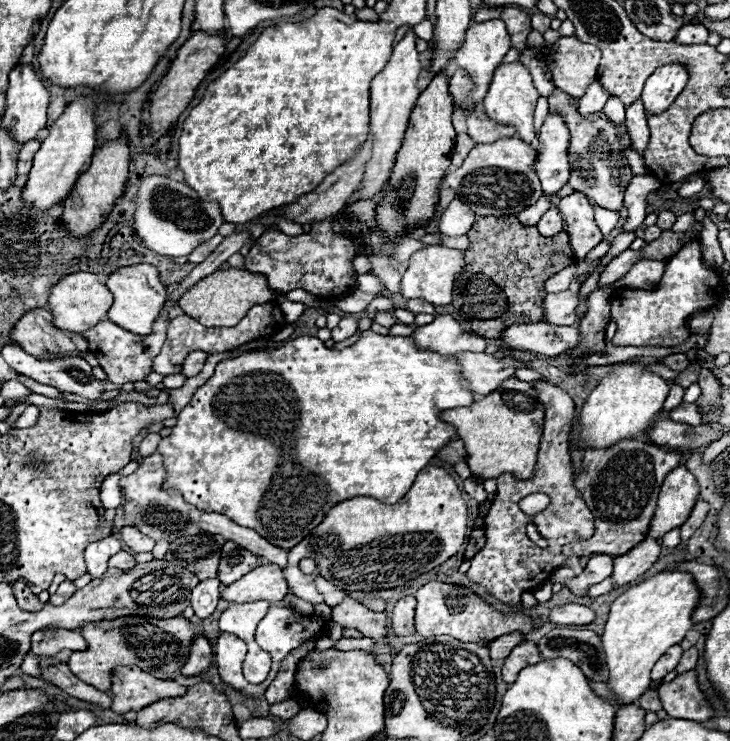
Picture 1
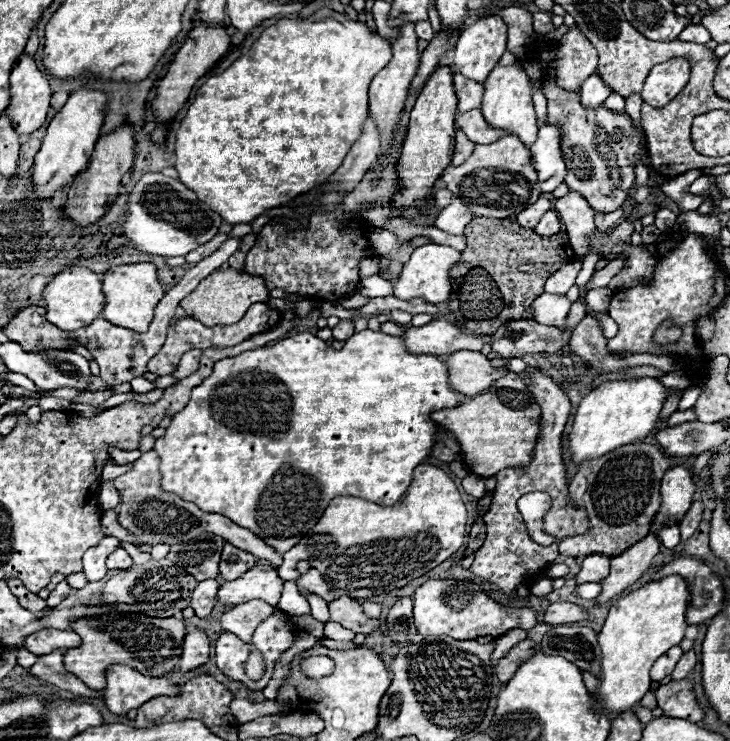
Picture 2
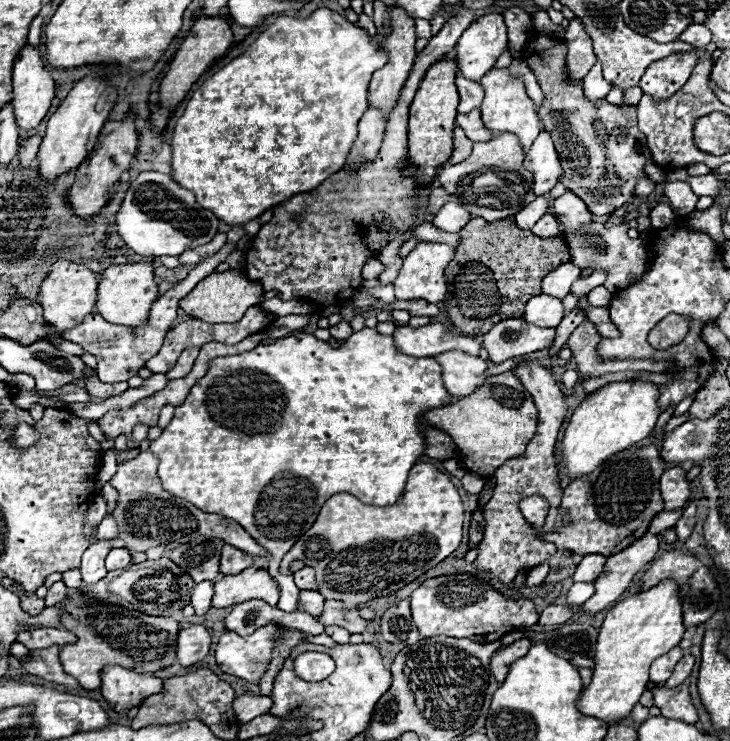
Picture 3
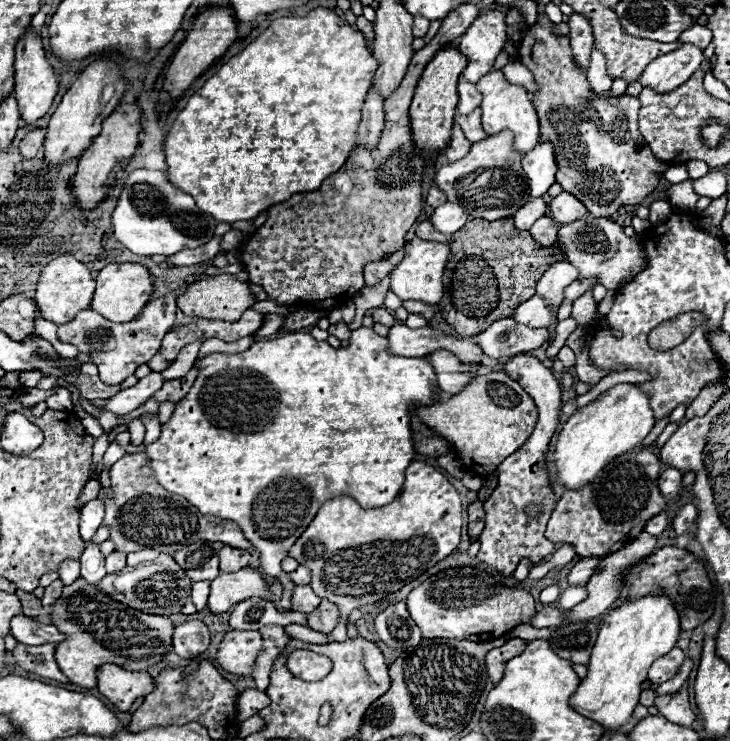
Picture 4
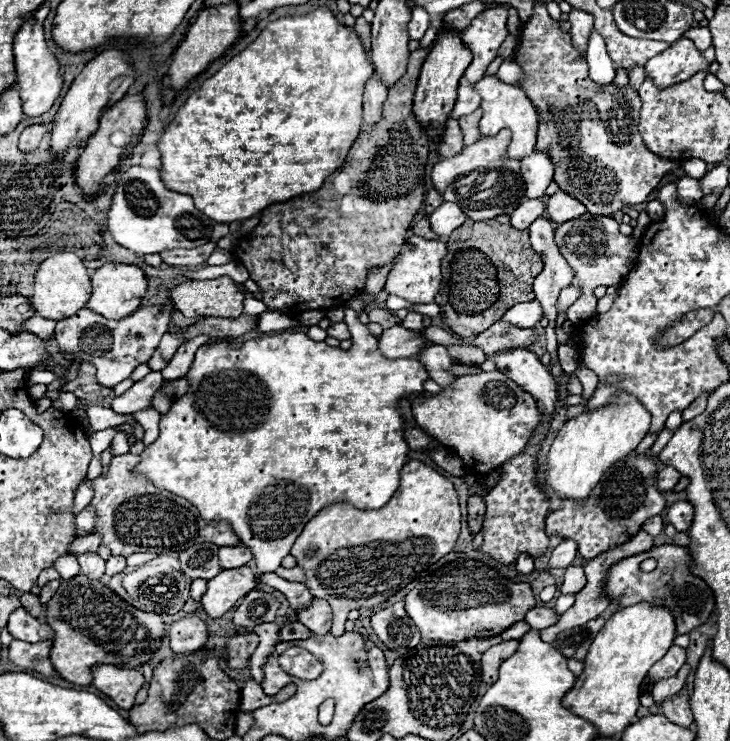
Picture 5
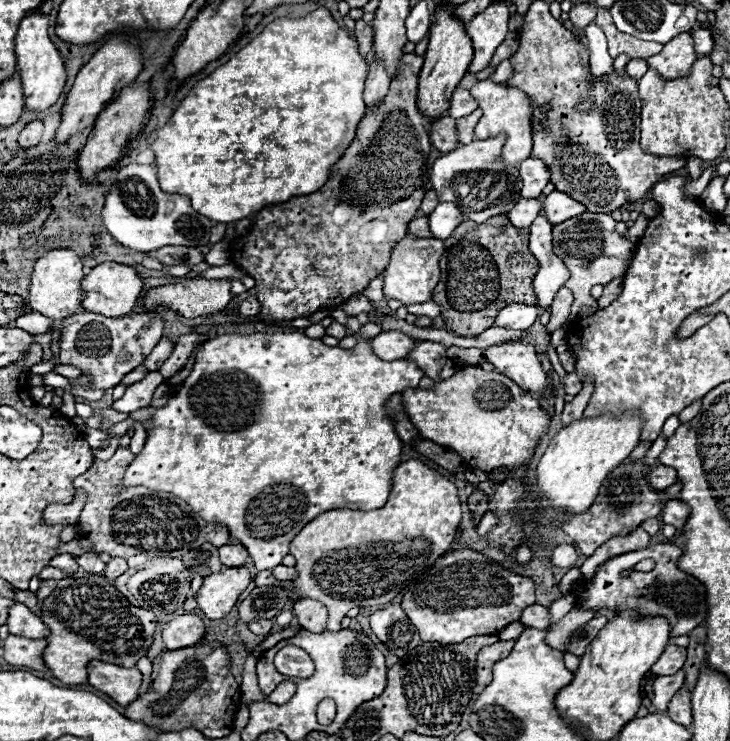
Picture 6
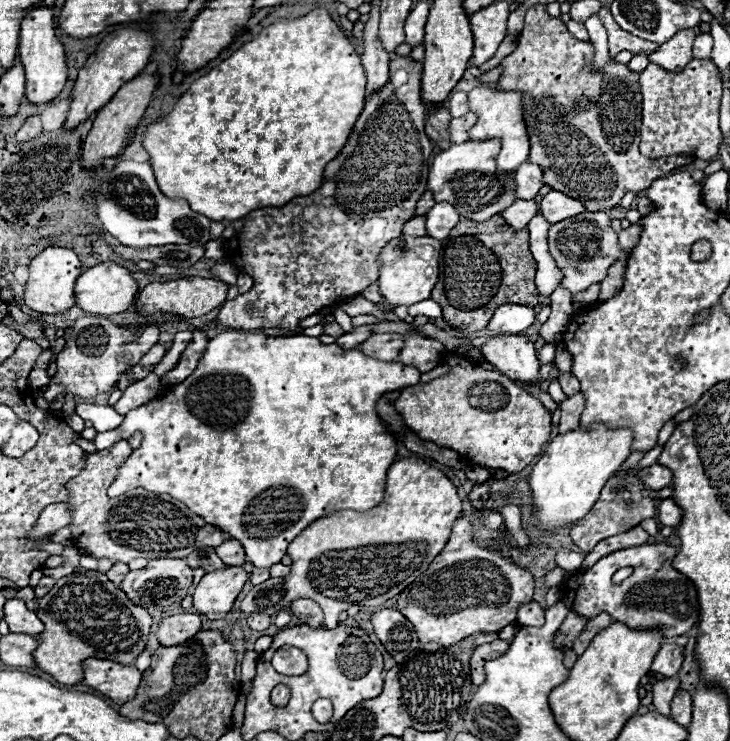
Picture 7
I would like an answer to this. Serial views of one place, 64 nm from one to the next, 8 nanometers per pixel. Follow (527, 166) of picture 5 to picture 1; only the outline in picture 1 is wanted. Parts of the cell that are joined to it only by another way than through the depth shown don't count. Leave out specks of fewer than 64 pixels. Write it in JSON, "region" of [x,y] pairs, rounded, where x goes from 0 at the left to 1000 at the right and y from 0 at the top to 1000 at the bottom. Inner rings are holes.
{"region":[[[753,151],[742,167],[740,194],[734,197],[734,235],[742,246],[742,256],[748,262],[764,262],[781,240],[781,219],[778,219],[778,192],[781,178],[773,167],[773,159],[762,151]]]}

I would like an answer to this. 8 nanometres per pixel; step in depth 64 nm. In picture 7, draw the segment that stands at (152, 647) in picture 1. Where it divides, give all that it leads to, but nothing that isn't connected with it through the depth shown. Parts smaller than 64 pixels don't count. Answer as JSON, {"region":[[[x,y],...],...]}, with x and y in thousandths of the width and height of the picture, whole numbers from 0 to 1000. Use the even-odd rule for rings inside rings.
{"region":[[[132,769],[82,780],[77,791],[55,807],[52,834],[63,850],[49,858],[55,872],[47,880],[47,891],[55,904],[71,910],[85,923],[107,923],[115,915],[112,893],[118,888],[181,896],[181,891],[197,880],[208,848],[208,831],[200,821],[181,815],[145,775]]]}

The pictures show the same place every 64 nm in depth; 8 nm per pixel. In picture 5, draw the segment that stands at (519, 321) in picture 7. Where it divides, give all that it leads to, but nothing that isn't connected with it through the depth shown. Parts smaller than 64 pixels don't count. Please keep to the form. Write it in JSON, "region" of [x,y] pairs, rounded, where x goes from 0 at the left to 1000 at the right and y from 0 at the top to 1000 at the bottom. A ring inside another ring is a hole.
{"region":[[[732,402],[726,408],[712,408],[701,413],[701,418],[696,418],[688,432],[701,435],[704,440],[712,440],[712,443],[732,443],[742,429],[745,429],[745,418],[740,408]]]}

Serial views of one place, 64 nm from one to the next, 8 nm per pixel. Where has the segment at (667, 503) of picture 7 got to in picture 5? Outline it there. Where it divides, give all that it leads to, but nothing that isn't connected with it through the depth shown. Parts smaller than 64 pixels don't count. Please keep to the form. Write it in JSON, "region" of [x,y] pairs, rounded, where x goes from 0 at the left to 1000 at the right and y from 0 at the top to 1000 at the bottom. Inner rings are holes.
{"region":[[[926,677],[915,686],[912,704],[926,713],[926,718],[940,718],[951,702],[951,686],[945,677]]]}

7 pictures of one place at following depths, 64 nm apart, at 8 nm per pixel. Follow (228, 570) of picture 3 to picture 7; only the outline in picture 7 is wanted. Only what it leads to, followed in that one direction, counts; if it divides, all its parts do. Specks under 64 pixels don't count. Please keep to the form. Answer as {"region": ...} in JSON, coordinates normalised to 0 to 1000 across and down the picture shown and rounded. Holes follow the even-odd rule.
{"region":[[[310,729],[304,737],[296,737],[296,748],[310,764],[332,764],[337,758],[334,740],[326,729]]]}

